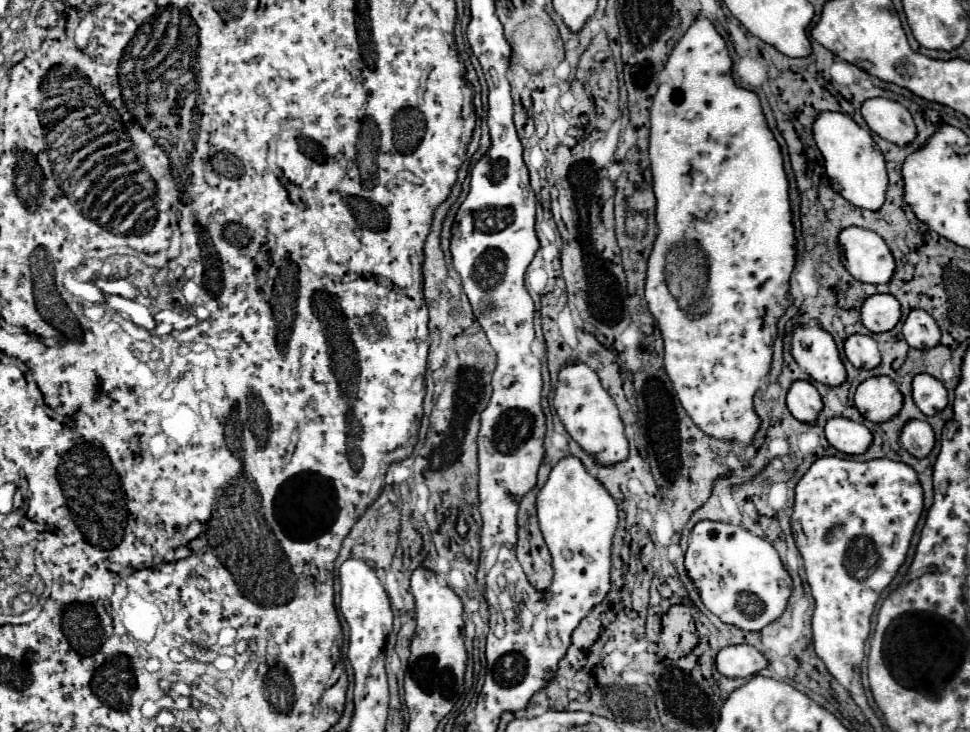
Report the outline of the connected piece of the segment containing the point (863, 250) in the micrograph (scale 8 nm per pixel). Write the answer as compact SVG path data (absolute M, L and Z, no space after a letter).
M850 226L838 234L842 264L860 282L884 284L894 272L894 258L886 242L872 230Z

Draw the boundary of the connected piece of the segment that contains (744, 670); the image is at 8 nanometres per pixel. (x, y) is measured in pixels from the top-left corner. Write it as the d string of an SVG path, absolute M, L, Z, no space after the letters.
M750 644L726 646L716 654L716 668L720 674L724 674L728 678L734 678L734 676L750 678L756 672L760 672L766 664L768 662L766 662L764 654L758 652Z

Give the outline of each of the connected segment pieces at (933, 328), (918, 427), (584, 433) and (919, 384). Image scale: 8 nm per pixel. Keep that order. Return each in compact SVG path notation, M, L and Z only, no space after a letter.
M916 308L916 310L910 310L910 314L906 316L902 334L912 348L926 350L926 348L938 344L940 328L934 322L934 318L930 314L926 314L926 310Z
M910 420L900 432L900 444L916 458L924 458L934 448L934 432L924 420Z
M568 362L560 374L558 384L554 390L554 408L558 412L560 422L568 430L568 434L588 452L588 454L602 454L596 458L602 464L616 464L626 460L628 456L628 440L624 436L624 426L618 416L618 408L610 394L602 388L598 374L584 362Z
M916 374L912 380L912 398L916 406L926 414L934 416L948 404L948 392L940 380L930 374Z

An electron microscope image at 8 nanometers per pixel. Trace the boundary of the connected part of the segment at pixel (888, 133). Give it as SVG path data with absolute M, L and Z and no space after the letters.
M870 98L864 100L860 112L870 130L888 142L906 146L916 136L916 126L910 112L896 100Z

